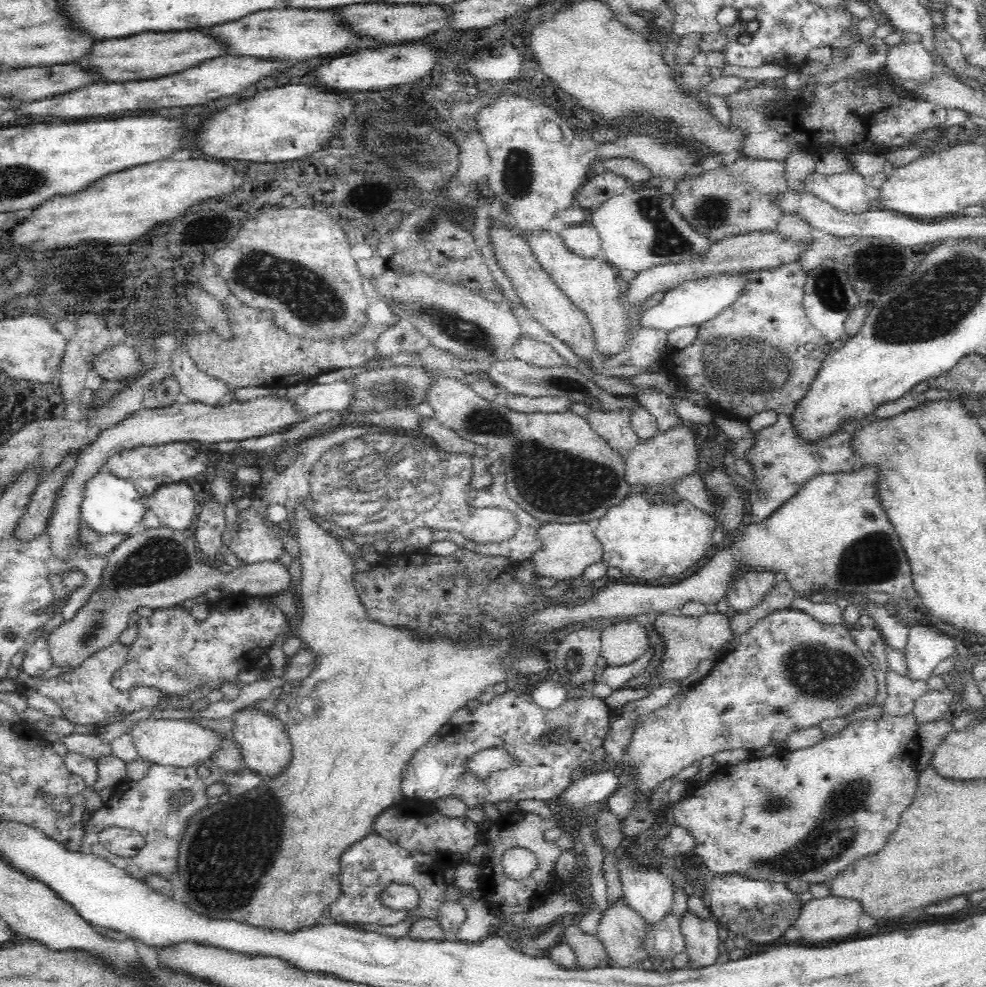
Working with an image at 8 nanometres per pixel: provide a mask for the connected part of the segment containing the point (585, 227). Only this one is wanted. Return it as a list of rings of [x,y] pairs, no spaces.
[[[583,223],[580,225],[572,224],[559,230],[566,246],[582,258],[594,258],[601,256],[600,239],[598,233],[592,225]]]

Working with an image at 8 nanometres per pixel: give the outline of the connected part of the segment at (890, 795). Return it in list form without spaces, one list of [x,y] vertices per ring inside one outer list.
[[[913,710],[902,714],[902,716],[890,716],[884,713],[880,718],[856,720],[854,724],[850,724],[841,732],[834,734],[834,736],[828,736],[810,747],[788,751],[779,749],[765,757],[752,754],[746,761],[725,766],[723,770],[714,775],[714,778],[708,784],[705,784],[702,788],[690,790],[685,799],[674,804],[673,816],[675,822],[694,834],[696,837],[694,848],[696,856],[700,856],[706,868],[716,876],[738,874],[752,879],[766,879],[770,882],[788,883],[791,880],[804,880],[804,882],[810,884],[830,883],[833,878],[840,876],[856,858],[878,852],[896,830],[902,811],[906,810],[906,806],[912,802],[912,796],[914,796],[919,778],[916,778],[918,772],[912,758],[910,758],[912,756],[911,742],[915,742],[916,748],[918,748],[918,727],[918,719]]]

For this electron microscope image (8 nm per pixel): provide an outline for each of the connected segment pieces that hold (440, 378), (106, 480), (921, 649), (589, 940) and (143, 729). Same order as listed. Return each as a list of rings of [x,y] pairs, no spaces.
[[[426,366],[422,371],[428,377],[428,388],[422,402],[432,408],[433,417],[457,432],[460,438],[485,446],[487,450],[498,450],[508,471],[507,493],[534,518],[546,523],[592,522],[601,519],[630,494],[632,484],[625,479],[625,458],[609,439],[602,438],[590,426],[586,417],[571,410],[548,414],[518,412],[480,397],[458,373],[442,370],[439,366]]]
[[[99,467],[90,478],[79,483],[80,514],[94,531],[101,535],[126,532],[138,524],[145,510],[143,499],[134,485],[104,467]]]
[[[914,622],[908,630],[905,654],[908,676],[916,680],[928,680],[940,662],[956,654],[956,643],[960,641],[944,630],[922,622]]]
[[[578,925],[562,927],[562,934],[558,940],[568,943],[577,956],[578,970],[601,969],[609,966],[609,958],[604,945],[597,937],[587,935]]]
[[[144,718],[134,722],[124,735],[119,738],[128,738],[130,743],[137,747],[139,756],[149,763],[161,763],[164,766],[188,766],[212,756],[218,739],[213,732],[188,720],[156,720]]]

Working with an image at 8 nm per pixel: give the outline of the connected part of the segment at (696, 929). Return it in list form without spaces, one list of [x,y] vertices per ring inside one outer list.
[[[689,912],[680,921],[690,966],[698,969],[712,966],[720,954],[719,923],[713,919],[701,920]]]

